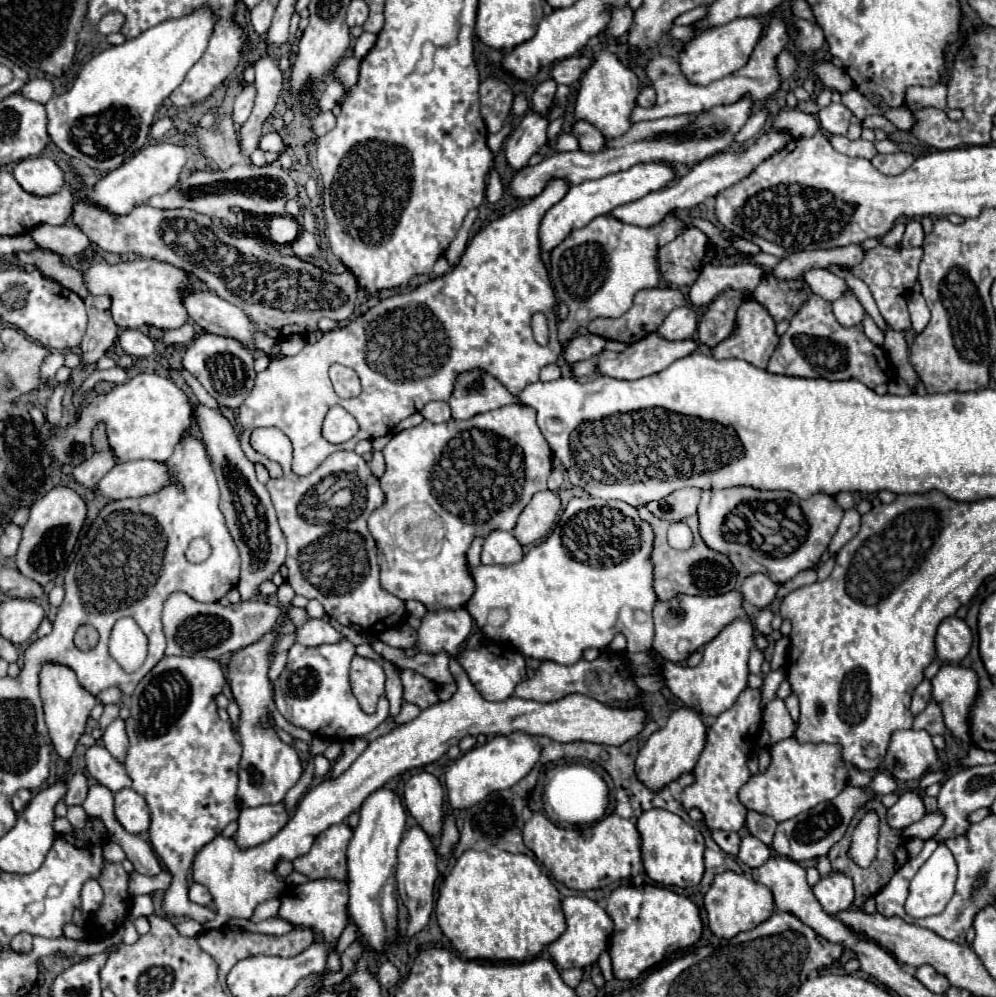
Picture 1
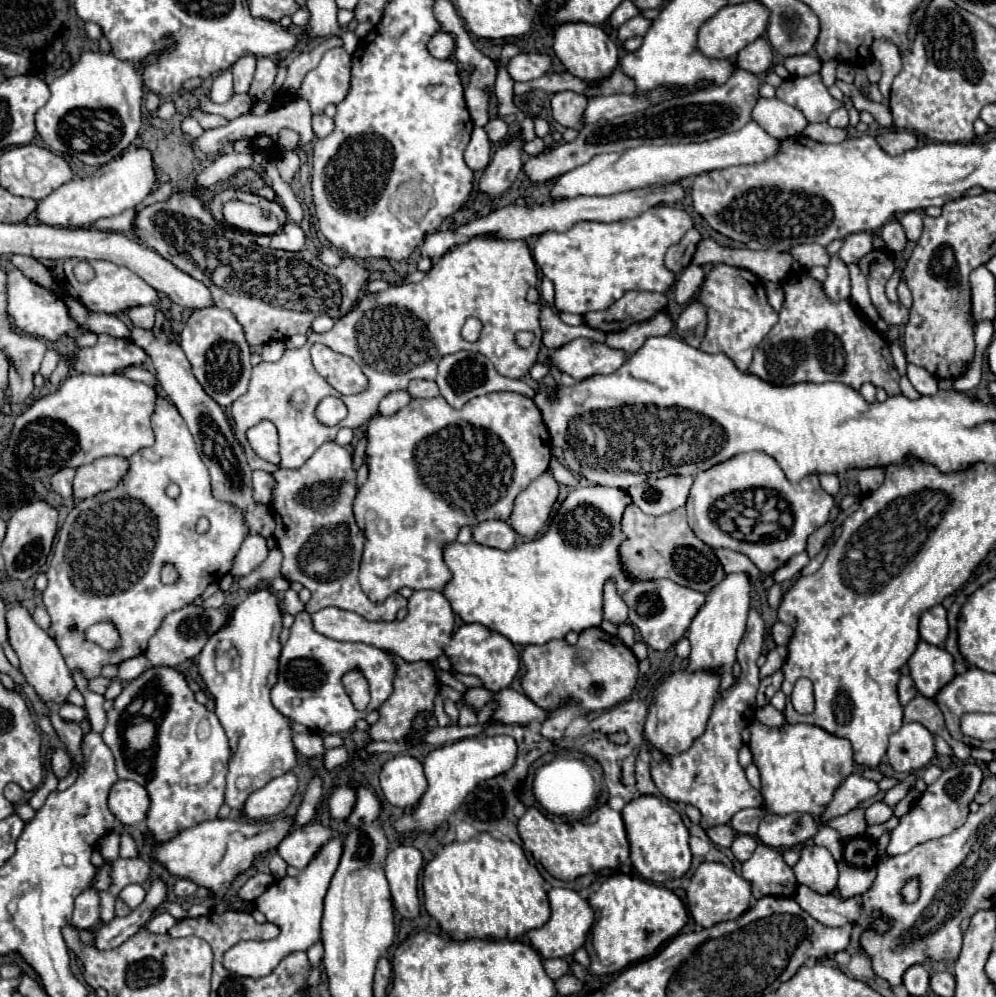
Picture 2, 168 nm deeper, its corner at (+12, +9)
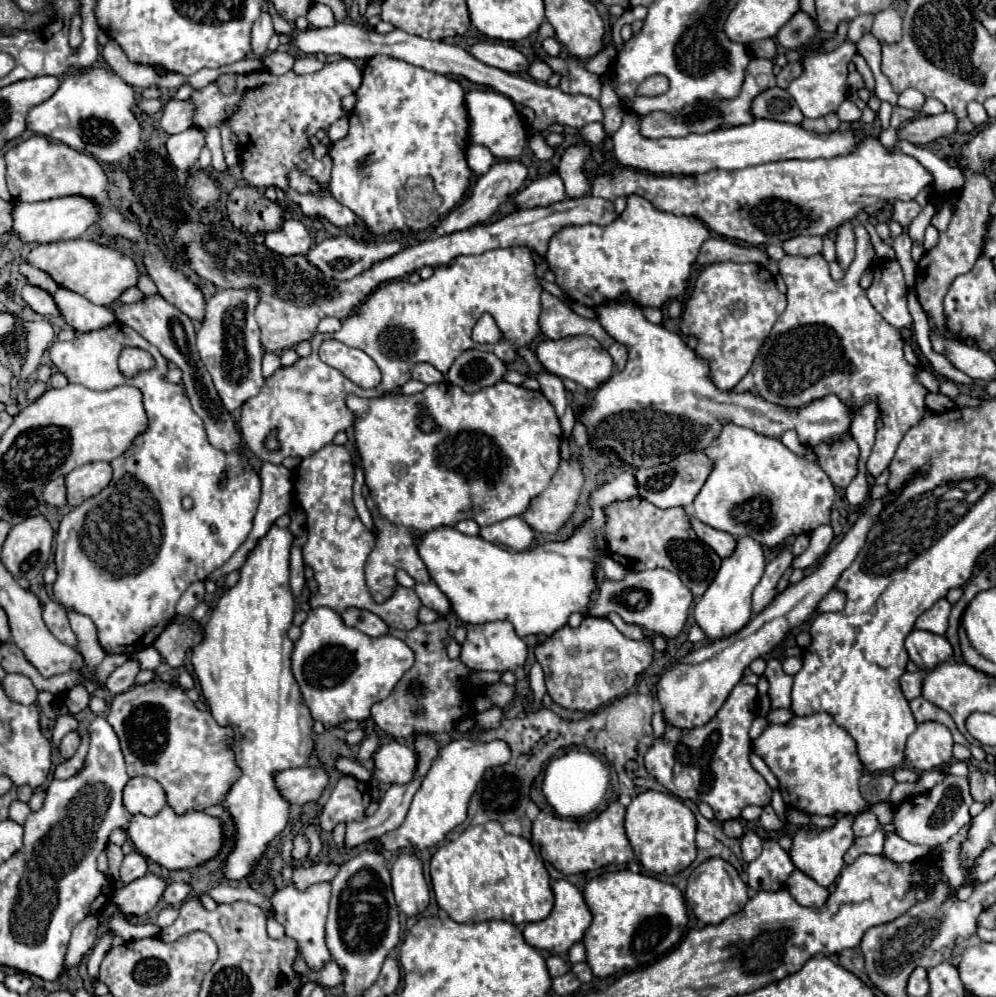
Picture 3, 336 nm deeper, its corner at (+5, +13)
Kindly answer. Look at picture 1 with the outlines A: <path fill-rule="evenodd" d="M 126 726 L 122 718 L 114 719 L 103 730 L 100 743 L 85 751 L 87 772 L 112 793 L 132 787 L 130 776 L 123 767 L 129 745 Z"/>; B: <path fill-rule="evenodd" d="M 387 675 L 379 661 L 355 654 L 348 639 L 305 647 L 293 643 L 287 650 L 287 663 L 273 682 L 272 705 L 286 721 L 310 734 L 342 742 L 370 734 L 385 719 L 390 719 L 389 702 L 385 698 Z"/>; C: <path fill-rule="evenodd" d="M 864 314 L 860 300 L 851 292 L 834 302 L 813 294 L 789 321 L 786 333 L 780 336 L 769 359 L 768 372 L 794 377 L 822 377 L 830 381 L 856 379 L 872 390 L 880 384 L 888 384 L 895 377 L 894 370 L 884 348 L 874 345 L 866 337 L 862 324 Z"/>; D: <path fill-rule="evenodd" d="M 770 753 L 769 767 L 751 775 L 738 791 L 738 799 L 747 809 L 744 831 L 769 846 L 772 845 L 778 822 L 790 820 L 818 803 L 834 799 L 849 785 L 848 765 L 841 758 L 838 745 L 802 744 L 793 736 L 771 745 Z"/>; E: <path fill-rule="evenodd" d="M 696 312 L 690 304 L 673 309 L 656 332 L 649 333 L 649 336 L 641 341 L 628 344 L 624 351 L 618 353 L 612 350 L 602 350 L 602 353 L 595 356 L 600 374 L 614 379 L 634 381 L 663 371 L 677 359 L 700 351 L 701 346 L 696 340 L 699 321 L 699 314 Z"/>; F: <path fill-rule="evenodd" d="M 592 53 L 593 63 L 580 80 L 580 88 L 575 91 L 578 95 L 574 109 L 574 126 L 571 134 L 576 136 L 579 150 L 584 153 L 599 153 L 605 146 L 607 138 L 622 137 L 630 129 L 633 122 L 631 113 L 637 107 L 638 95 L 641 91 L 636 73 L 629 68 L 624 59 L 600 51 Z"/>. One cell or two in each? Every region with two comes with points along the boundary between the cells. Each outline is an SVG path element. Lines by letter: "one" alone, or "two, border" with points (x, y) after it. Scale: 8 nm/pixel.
A: two, border (100, 743), (111, 754), (122, 764)
B: two, border (355, 654), (350, 660), (348, 681), (359, 706), (365, 712), (373, 713), (383, 696)
C: two, border (831, 302), (833, 314), (843, 326), (848, 327), (861, 323)
D: two, border (747, 810), (756, 810), (761, 814), (769, 815), (777, 822)
E: two, border (654, 332), (671, 340), (695, 337)
F: two, border (574, 124), (578, 120), (589, 121), (606, 138)

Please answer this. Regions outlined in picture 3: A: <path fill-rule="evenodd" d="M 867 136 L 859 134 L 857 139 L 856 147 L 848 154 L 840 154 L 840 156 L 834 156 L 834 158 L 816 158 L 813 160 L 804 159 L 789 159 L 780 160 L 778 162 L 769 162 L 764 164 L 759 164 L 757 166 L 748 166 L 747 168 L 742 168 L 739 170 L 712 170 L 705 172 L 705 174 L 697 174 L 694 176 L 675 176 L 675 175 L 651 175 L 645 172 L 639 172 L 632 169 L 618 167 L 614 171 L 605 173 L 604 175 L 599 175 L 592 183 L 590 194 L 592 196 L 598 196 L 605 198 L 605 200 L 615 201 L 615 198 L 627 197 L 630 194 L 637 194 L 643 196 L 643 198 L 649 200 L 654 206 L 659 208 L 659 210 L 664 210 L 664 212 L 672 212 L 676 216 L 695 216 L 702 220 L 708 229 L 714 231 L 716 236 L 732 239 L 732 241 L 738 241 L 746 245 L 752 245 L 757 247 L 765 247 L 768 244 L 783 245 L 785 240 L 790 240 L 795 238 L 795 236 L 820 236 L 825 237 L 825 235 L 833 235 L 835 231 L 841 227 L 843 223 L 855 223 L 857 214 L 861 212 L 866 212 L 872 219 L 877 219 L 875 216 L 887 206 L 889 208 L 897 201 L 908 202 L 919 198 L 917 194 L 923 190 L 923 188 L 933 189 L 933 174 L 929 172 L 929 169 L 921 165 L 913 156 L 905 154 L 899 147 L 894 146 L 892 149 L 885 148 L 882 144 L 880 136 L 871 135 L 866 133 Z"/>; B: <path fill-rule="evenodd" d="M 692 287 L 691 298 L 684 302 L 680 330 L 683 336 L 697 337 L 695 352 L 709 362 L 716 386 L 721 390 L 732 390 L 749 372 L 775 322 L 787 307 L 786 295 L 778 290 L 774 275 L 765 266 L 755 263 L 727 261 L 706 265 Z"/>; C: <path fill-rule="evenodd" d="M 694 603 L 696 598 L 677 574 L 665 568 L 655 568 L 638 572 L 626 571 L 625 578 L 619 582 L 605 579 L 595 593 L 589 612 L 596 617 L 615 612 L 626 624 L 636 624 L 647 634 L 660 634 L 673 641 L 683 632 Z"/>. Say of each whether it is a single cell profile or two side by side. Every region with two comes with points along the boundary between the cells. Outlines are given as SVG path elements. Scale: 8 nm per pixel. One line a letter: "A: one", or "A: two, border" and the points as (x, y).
A: one
B: one
C: one

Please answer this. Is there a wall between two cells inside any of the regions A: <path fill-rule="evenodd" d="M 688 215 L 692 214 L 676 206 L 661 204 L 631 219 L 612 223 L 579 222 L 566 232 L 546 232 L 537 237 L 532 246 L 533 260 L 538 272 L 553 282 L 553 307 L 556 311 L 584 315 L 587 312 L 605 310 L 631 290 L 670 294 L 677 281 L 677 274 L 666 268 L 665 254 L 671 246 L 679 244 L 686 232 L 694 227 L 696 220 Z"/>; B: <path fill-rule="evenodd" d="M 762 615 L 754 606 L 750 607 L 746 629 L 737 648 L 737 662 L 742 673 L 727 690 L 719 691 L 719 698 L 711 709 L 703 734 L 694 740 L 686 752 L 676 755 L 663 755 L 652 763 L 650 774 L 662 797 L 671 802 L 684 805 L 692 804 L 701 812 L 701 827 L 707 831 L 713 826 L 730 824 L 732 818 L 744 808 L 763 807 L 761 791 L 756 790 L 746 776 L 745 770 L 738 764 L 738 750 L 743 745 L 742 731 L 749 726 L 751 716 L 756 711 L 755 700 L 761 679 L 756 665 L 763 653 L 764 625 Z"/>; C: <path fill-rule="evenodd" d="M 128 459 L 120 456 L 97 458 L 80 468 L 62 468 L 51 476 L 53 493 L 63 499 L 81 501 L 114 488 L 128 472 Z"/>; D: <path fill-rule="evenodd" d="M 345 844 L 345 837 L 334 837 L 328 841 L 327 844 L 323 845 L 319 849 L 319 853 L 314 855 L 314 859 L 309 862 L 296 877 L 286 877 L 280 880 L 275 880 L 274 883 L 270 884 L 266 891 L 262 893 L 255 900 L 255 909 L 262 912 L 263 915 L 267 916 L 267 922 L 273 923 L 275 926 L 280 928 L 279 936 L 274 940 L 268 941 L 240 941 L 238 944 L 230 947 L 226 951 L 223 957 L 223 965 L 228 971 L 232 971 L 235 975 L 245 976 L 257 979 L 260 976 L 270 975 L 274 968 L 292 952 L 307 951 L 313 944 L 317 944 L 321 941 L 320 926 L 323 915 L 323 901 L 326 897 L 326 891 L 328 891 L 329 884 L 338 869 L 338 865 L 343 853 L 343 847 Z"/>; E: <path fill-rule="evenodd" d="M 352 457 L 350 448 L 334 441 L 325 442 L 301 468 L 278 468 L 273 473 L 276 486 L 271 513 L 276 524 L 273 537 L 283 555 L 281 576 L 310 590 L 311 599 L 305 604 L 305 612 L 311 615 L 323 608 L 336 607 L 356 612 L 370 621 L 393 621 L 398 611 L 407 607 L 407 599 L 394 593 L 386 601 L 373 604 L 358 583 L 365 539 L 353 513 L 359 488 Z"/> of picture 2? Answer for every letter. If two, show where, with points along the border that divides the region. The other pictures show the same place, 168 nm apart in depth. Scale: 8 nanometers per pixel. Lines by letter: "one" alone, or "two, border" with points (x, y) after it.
A: one
B: one
C: two, border (76, 469), (72, 480), (73, 498)
D: one
E: one

